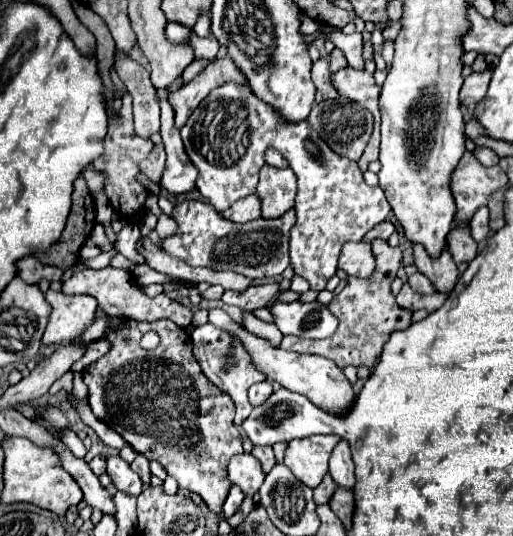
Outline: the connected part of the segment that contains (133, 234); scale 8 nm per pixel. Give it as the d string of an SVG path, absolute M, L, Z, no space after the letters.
M123 225L123 229L117 233L117 241L115 247L121 255L125 255L127 259L131 259L133 263L147 263L145 257L137 251L137 241L141 239L139 227L137 225Z

